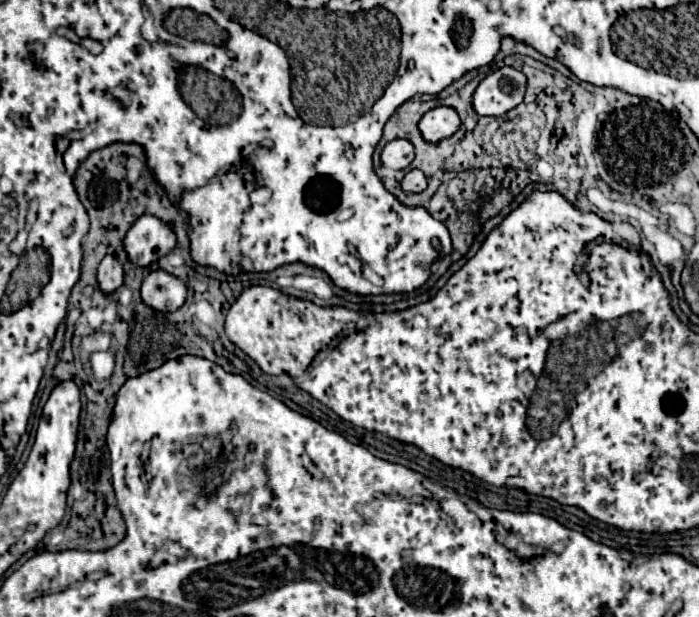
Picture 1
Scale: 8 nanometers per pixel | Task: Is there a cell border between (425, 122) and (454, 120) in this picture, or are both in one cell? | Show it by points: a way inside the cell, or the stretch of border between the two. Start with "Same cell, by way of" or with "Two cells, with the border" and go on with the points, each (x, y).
Same cell, by way of (442, 126)

